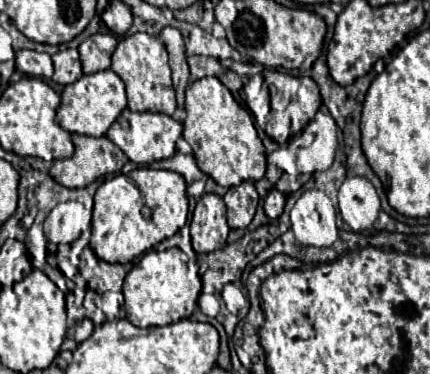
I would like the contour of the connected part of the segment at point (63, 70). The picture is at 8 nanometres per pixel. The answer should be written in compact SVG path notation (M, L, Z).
M64 49L58 51L56 55L52 55L54 61L54 75L52 81L60 83L60 85L70 85L74 81L78 81L84 73L82 73L82 63L78 57L76 49Z

